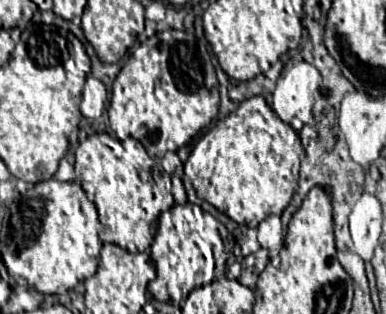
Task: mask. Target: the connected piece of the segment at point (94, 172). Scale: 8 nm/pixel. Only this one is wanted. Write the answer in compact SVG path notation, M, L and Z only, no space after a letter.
M96 133L75 150L74 170L77 182L97 206L103 224L101 240L125 250L135 244L137 252L145 252L155 238L157 216L175 204L171 176L159 166L159 160L151 158L141 142L133 138L125 140L123 146L106 133Z

